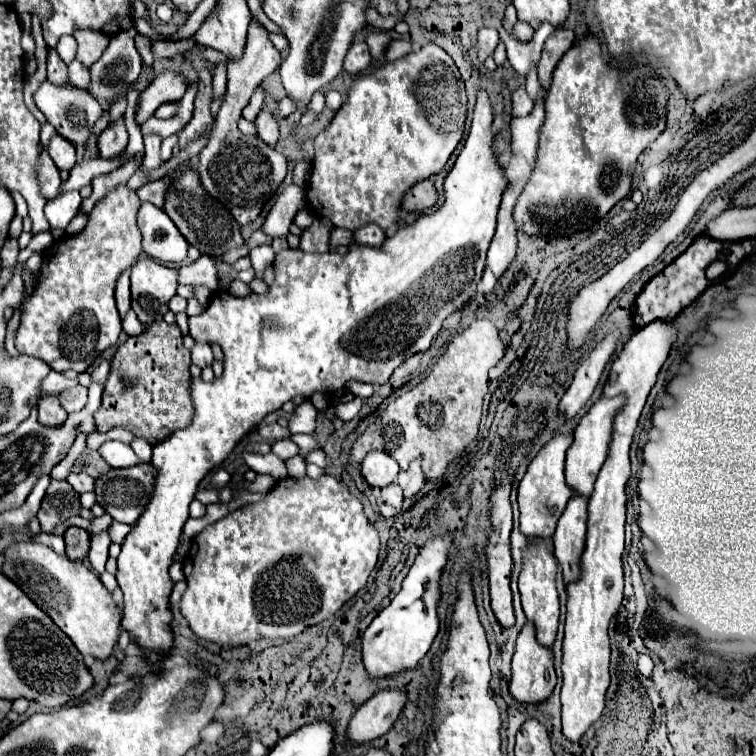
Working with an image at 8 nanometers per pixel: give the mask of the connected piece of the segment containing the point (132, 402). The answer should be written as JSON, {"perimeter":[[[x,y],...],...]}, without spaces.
{"perimeter":[[[153,322],[143,334],[127,338],[111,360],[111,372],[103,390],[103,404],[95,412],[99,432],[125,428],[133,436],[157,444],[173,432],[187,428],[193,418],[191,404],[191,354],[183,346],[177,324]]]}

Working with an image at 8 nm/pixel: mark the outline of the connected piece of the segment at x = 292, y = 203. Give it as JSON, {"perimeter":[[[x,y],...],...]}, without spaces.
{"perimeter":[[[297,184],[285,186],[285,190],[277,196],[273,208],[269,210],[261,230],[269,238],[287,238],[289,226],[295,218],[295,214],[305,206],[305,192]]]}

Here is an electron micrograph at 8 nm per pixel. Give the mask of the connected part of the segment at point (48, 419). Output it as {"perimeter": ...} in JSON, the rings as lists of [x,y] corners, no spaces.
{"perimeter":[[[51,394],[41,398],[39,402],[39,422],[45,426],[59,426],[67,418],[65,408],[61,408],[59,394]]]}

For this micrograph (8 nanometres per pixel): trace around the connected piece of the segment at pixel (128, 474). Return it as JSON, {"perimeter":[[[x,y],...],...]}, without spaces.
{"perimeter":[[[137,464],[137,466],[129,466],[129,468],[109,470],[105,476],[97,478],[97,482],[95,482],[97,504],[101,504],[113,516],[113,520],[123,522],[123,524],[135,524],[153,496],[155,476],[157,476],[157,470],[151,464]]]}

